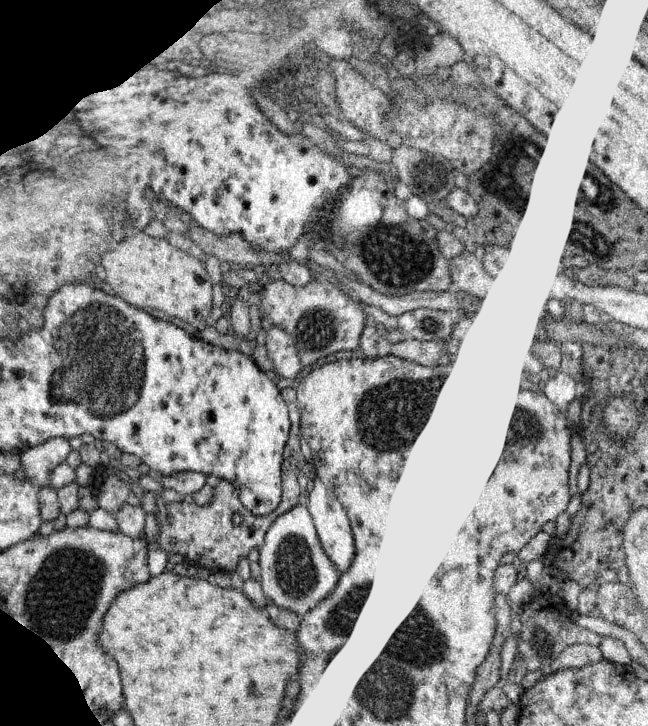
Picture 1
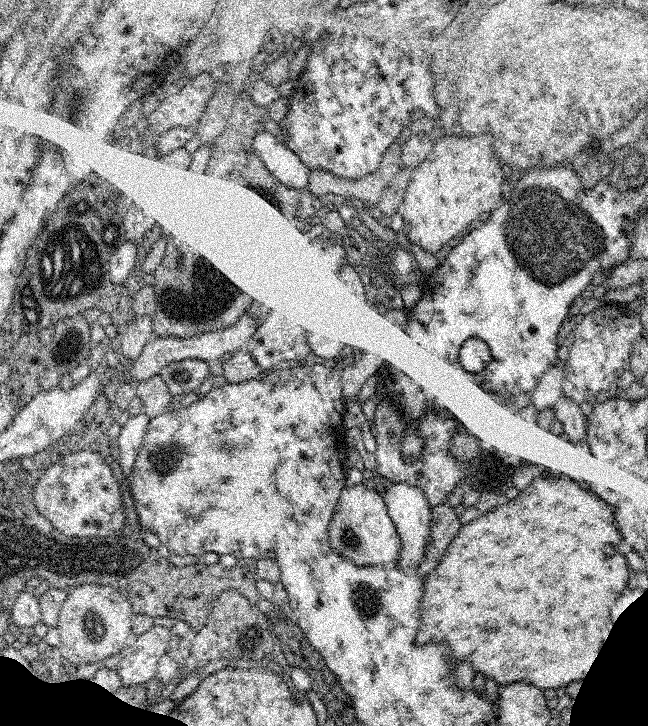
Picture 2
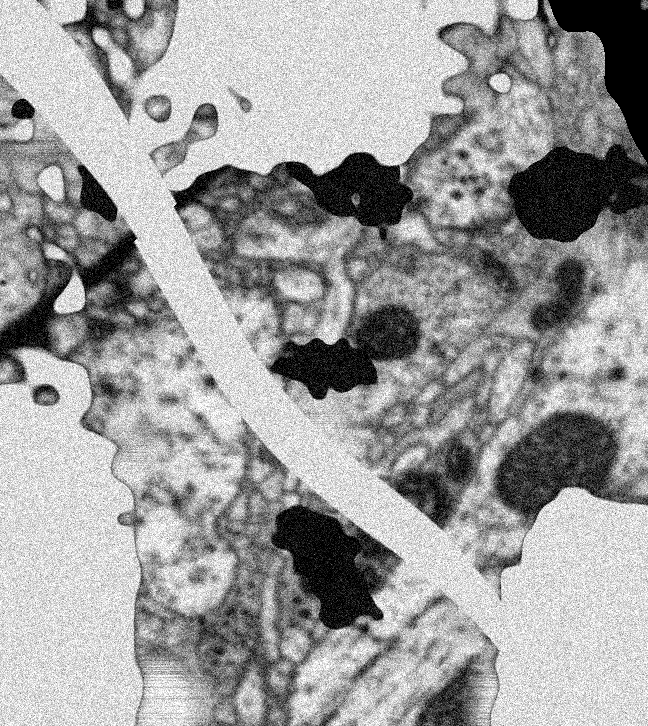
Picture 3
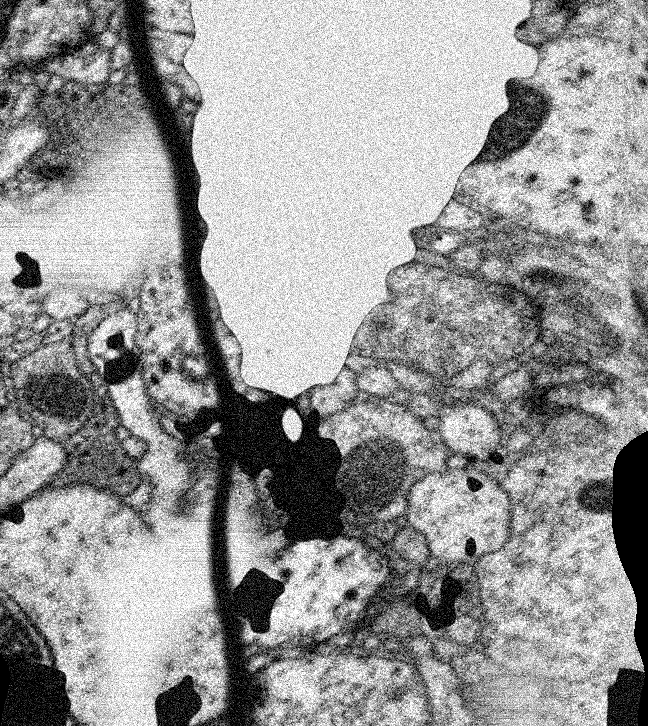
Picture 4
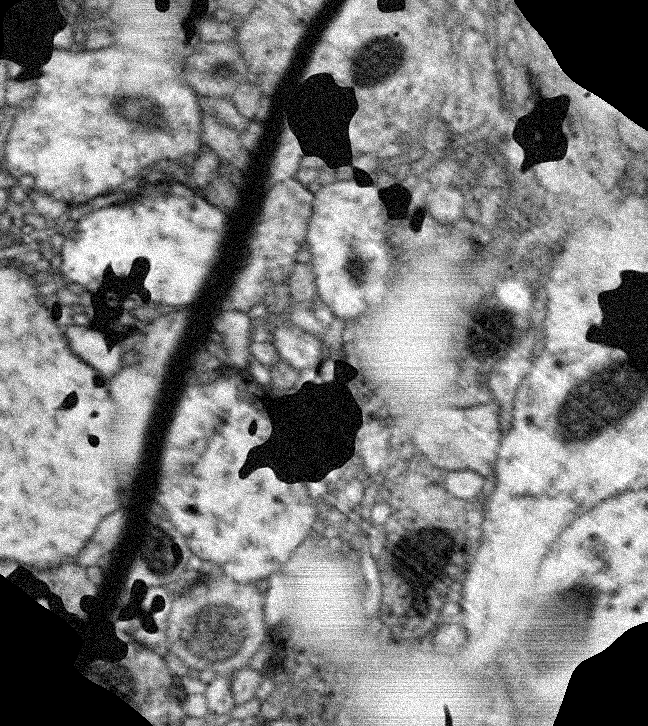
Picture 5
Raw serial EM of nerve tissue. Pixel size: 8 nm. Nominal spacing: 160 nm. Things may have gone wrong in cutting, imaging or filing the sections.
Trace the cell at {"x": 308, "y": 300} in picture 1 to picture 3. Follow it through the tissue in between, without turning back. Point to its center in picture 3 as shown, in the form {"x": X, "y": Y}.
{"x": 297, "y": 318}

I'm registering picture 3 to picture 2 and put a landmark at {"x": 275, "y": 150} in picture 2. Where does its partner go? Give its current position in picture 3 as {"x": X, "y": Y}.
{"x": 451, "y": 291}

